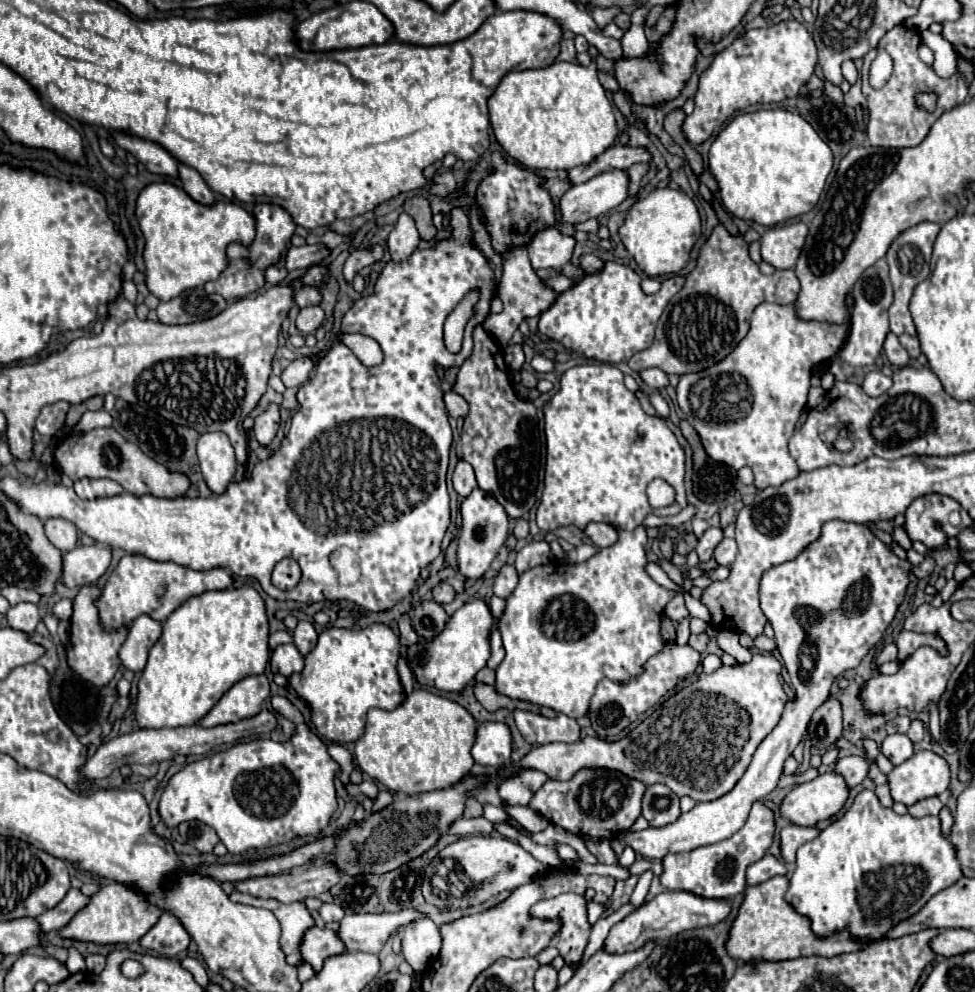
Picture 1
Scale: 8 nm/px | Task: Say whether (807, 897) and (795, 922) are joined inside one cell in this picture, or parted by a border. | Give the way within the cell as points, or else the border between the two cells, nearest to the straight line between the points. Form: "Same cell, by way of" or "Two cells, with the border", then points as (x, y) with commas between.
Two cells, with the border (788, 874), (790, 885), (786, 894), (786, 900), (798, 912), (810, 916), (811, 927), (815, 935), (831, 936), (832, 932), (835, 932)

